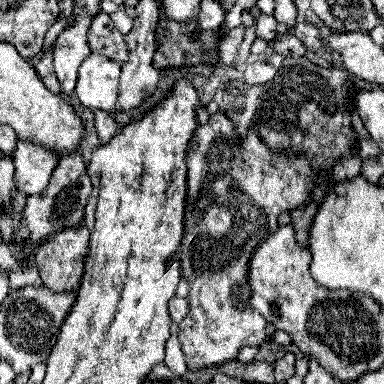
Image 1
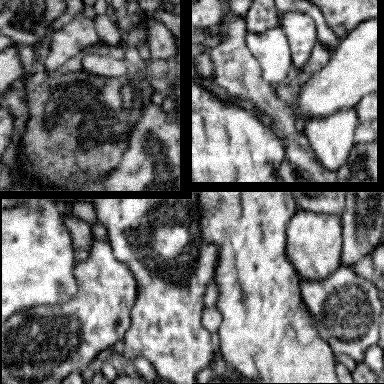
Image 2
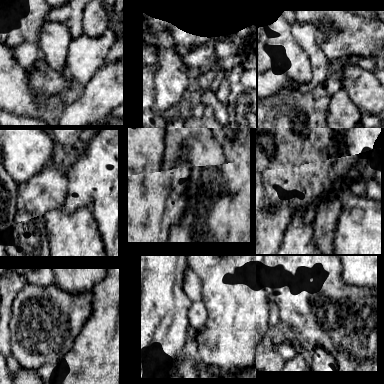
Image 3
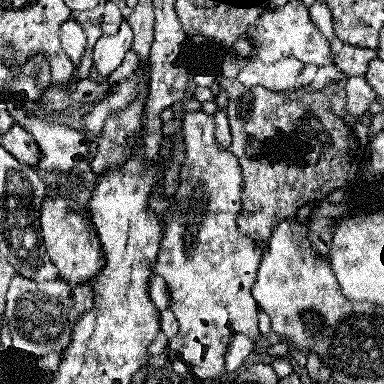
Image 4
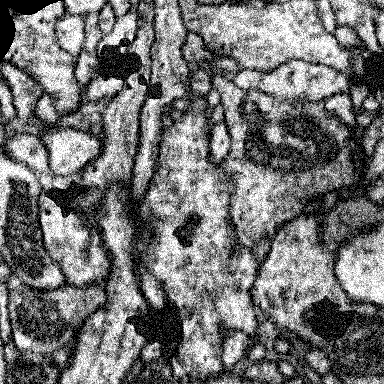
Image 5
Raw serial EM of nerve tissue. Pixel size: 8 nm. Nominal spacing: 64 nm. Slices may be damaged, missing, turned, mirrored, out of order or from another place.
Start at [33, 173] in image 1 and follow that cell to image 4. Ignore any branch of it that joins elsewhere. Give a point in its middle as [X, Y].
[62, 148]

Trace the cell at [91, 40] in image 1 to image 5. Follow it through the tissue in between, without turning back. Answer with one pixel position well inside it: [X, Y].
[108, 20]

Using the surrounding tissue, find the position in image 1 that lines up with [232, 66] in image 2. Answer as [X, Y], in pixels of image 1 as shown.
[137, 87]

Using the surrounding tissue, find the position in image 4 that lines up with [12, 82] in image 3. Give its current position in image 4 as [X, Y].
[32, 84]

